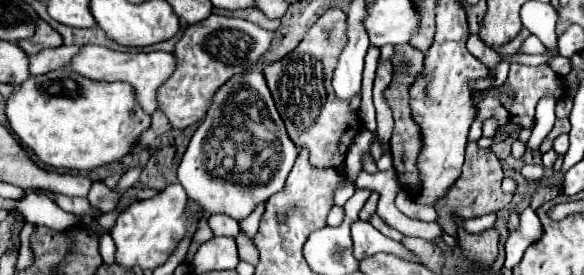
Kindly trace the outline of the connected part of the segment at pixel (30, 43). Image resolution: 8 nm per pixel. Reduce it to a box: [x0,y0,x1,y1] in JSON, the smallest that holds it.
[18,21,62,55]

